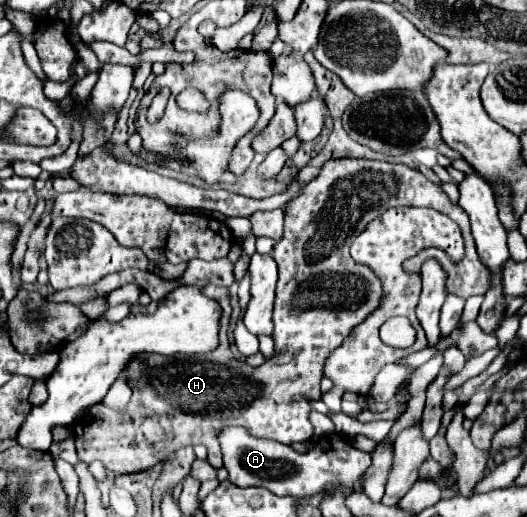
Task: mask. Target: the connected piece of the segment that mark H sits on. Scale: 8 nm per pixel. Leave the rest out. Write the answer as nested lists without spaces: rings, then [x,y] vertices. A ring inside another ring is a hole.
[[[355,157],[329,159],[321,173],[303,187],[301,195],[287,203],[285,235],[275,243],[273,258],[278,267],[272,315],[275,357],[254,371],[235,359],[227,339],[229,321],[223,317],[221,347],[213,353],[191,355],[191,361],[187,355],[145,355],[145,361],[131,359],[125,367],[127,383],[133,389],[129,409],[125,409],[124,415],[102,402],[90,406],[95,411],[105,409],[103,415],[107,414],[108,421],[99,419],[97,425],[87,425],[87,437],[79,437],[79,459],[85,463],[101,461],[111,473],[125,475],[147,471],[181,447],[205,445],[209,451],[207,461],[219,469],[223,465],[219,435],[229,425],[241,425],[255,437],[273,439],[285,445],[307,441],[313,435],[307,399],[321,397],[321,379],[327,357],[343,343],[353,327],[367,319],[367,313],[381,305],[383,299],[383,285],[375,279],[375,273],[369,267],[355,263],[349,255],[351,225],[358,221],[357,236],[374,218],[388,208],[398,206],[437,209],[461,227],[465,239],[465,259],[459,265],[453,265],[441,249],[423,249],[403,263],[405,271],[421,273],[423,263],[435,259],[443,271],[447,271],[447,295],[467,299],[471,295],[483,295],[489,289],[489,271],[477,257],[469,217],[459,205],[451,205],[439,185],[407,165]],[[361,203],[389,203],[389,206],[371,208],[361,216]]]

